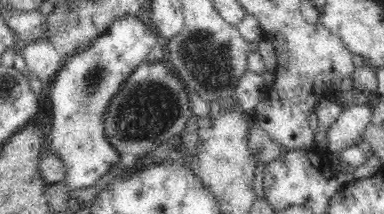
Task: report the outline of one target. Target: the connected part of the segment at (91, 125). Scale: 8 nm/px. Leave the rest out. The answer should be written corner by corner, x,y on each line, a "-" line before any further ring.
126,16
126,18
114,20
92,45
67,58
62,68
56,72
50,89
53,121
52,128
46,136
48,141
46,155
58,156
63,161
67,171
63,183
70,192
95,186
108,171
120,164
122,158
120,153
114,151
114,147
108,143
103,131
102,121
106,105
110,102
111,96
118,92
126,77
139,64
146,61
150,50
161,42
162,40
157,38
136,16

